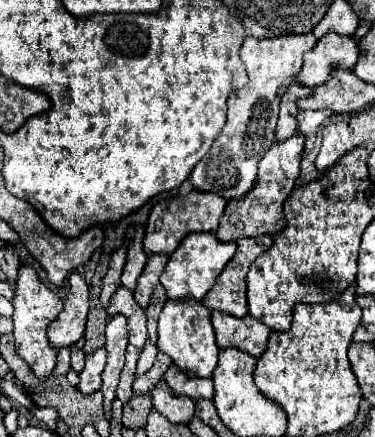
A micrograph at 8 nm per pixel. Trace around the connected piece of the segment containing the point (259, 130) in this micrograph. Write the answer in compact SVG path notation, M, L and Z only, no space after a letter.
M289 34L277 38L253 38L247 36L239 54L247 68L249 82L237 94L227 100L227 124L213 142L211 150L193 168L191 182L197 190L221 194L225 200L241 198L253 186L257 178L257 162L275 142L275 126L279 114L279 100L285 90L295 84L295 76L301 72L303 54L317 44L313 34Z

